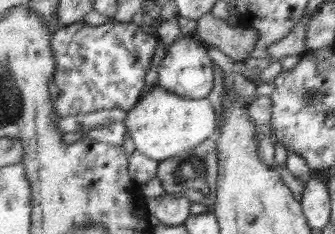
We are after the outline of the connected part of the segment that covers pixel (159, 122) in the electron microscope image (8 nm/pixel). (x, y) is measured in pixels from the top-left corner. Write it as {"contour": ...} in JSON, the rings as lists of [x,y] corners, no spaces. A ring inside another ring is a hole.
{"contour":[[[158,85],[127,113],[125,128],[134,141],[135,150],[158,162],[166,161],[177,153],[192,152],[206,138],[218,132],[214,108],[206,98],[184,97]]]}

